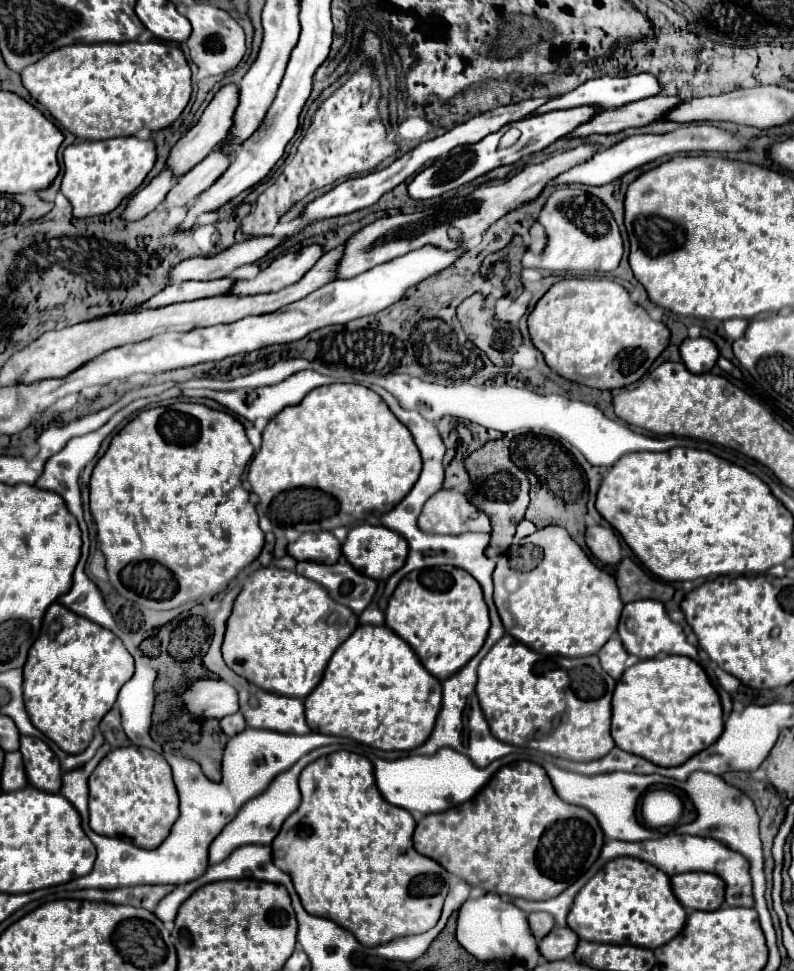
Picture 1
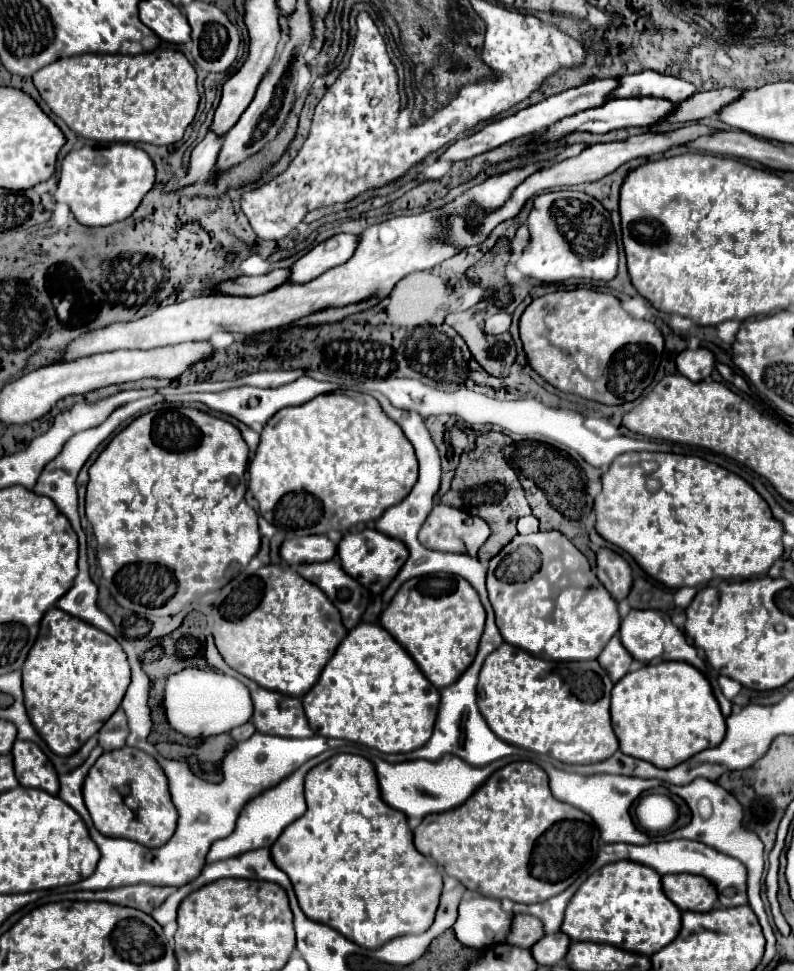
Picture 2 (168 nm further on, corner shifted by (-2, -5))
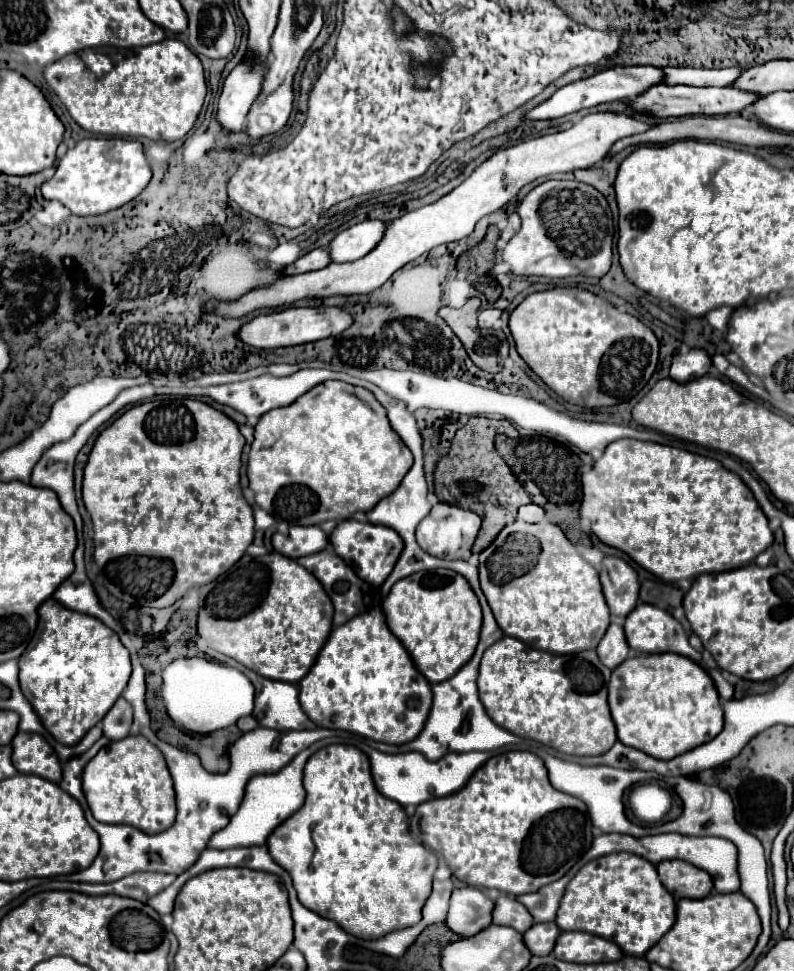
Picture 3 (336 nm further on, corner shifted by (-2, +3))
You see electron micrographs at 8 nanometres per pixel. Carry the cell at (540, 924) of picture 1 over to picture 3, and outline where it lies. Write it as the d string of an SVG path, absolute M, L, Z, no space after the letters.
M502 894L496 898L492 920L494 920L494 924L510 926L518 932L526 932L526 928L530 928L530 924L534 922L530 912L526 912L526 906L522 906L516 898L512 898L508 894Z

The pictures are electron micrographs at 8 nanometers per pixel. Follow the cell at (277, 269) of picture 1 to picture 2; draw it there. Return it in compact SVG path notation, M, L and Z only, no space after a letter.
M336 234L320 242L290 266L290 276L286 282L304 284L318 278L322 272L338 264L344 264L354 254L356 244L358 244L358 236L352 234Z

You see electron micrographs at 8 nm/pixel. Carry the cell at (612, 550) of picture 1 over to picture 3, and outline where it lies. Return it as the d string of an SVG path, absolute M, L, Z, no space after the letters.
M606 556L602 560L600 582L610 614L626 618L634 610L640 592L638 574L634 568L618 556Z

